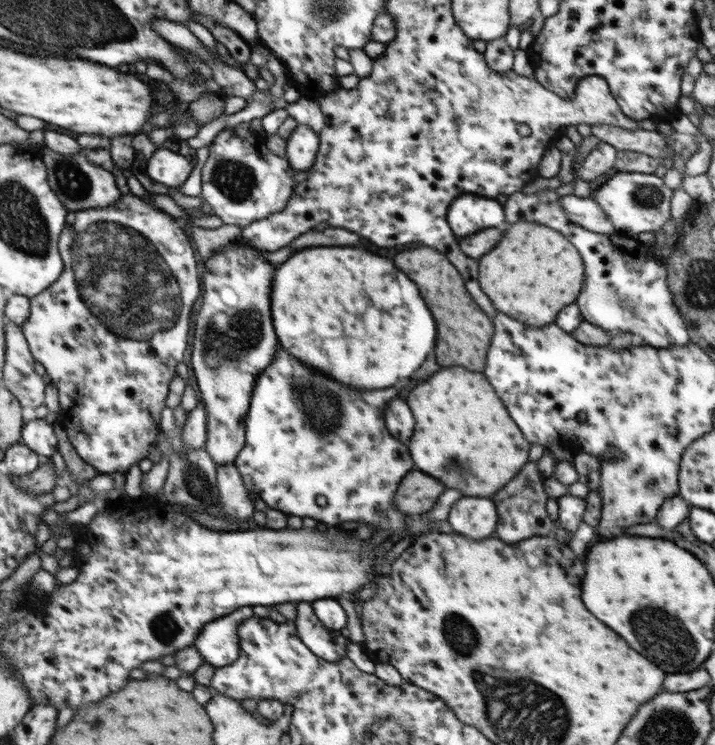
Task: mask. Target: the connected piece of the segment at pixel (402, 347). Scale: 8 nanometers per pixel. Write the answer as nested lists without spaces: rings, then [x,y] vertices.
[[[306,248],[277,265],[271,313],[278,340],[290,354],[352,388],[390,388],[410,378],[436,344],[436,322],[418,286],[392,260],[360,248]]]

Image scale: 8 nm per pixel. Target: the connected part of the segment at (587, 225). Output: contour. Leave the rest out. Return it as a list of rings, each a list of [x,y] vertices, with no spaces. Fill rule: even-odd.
[[[574,194],[562,196],[560,205],[562,205],[568,219],[582,228],[590,230],[590,232],[605,235],[619,233],[612,225],[612,221],[608,219],[608,215],[600,209],[593,196],[588,198],[582,198]]]

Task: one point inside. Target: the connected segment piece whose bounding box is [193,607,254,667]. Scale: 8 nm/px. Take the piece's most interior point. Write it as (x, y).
(218, 643)

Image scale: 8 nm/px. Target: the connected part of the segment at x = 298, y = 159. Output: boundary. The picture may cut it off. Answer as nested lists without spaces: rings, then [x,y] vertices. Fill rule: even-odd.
[[[298,125],[286,139],[286,158],[295,171],[310,169],[319,151],[319,133],[308,125]]]

